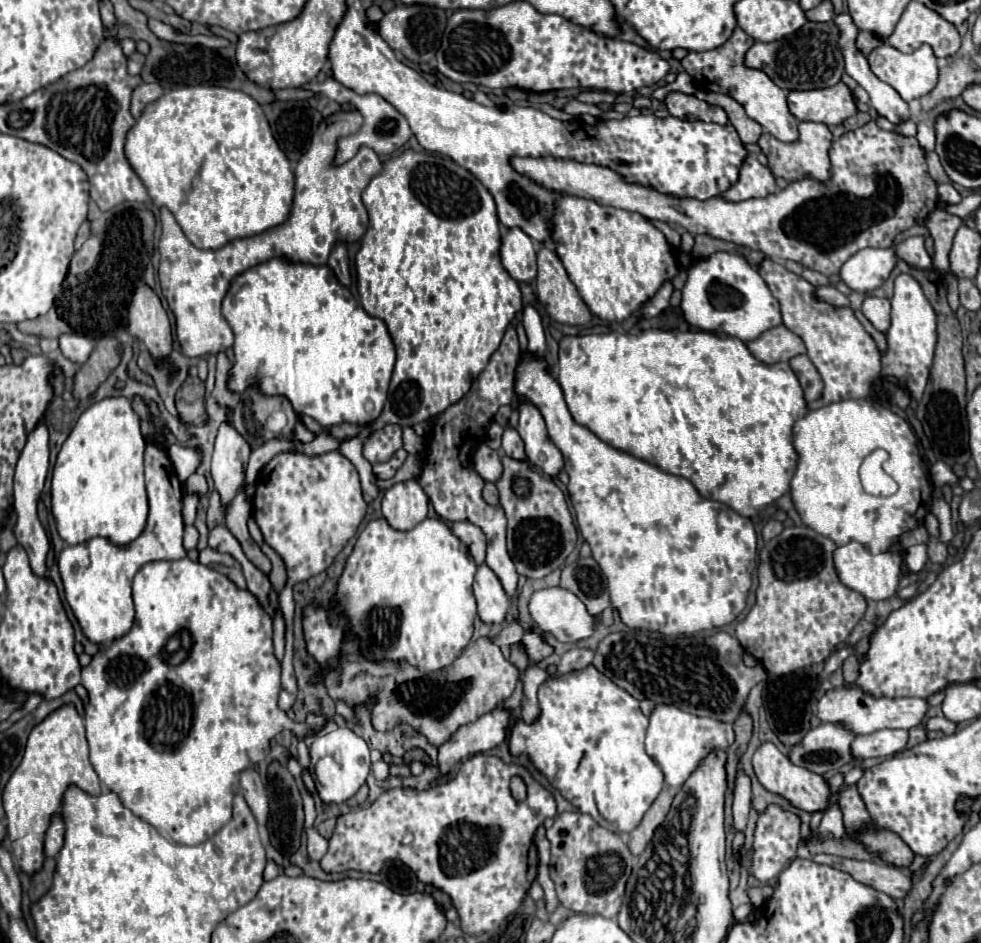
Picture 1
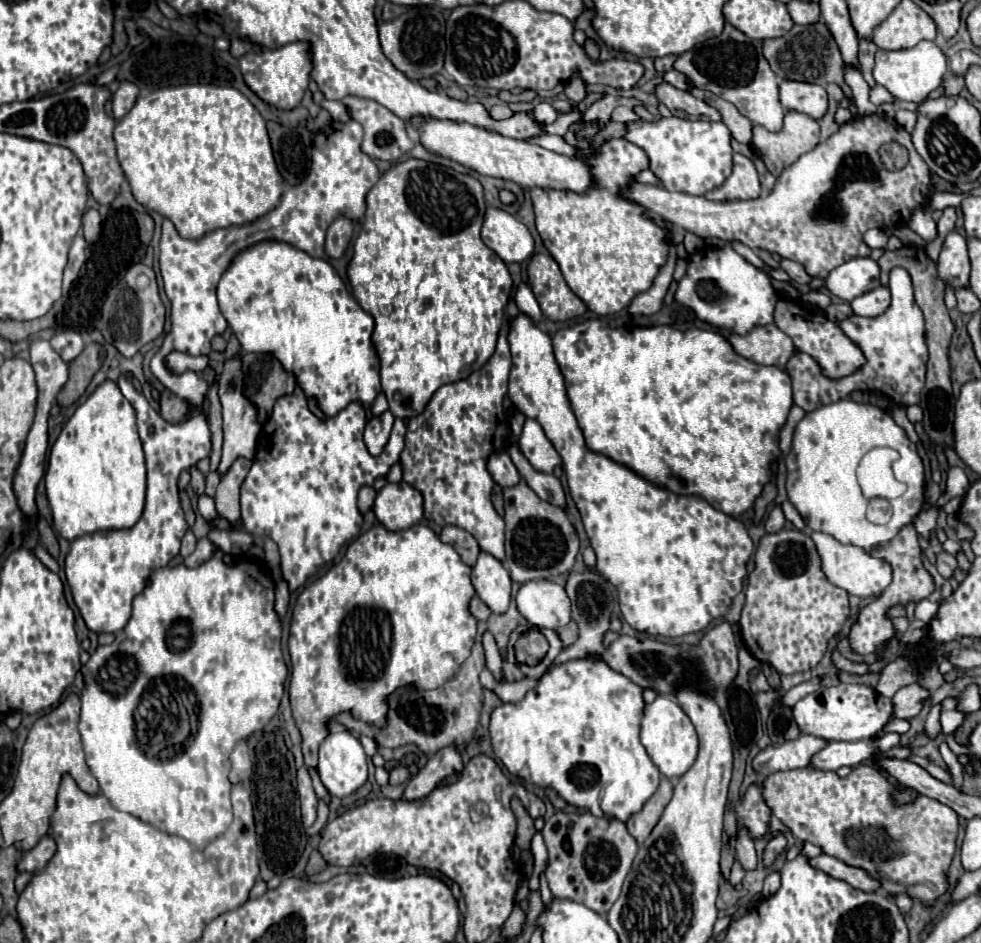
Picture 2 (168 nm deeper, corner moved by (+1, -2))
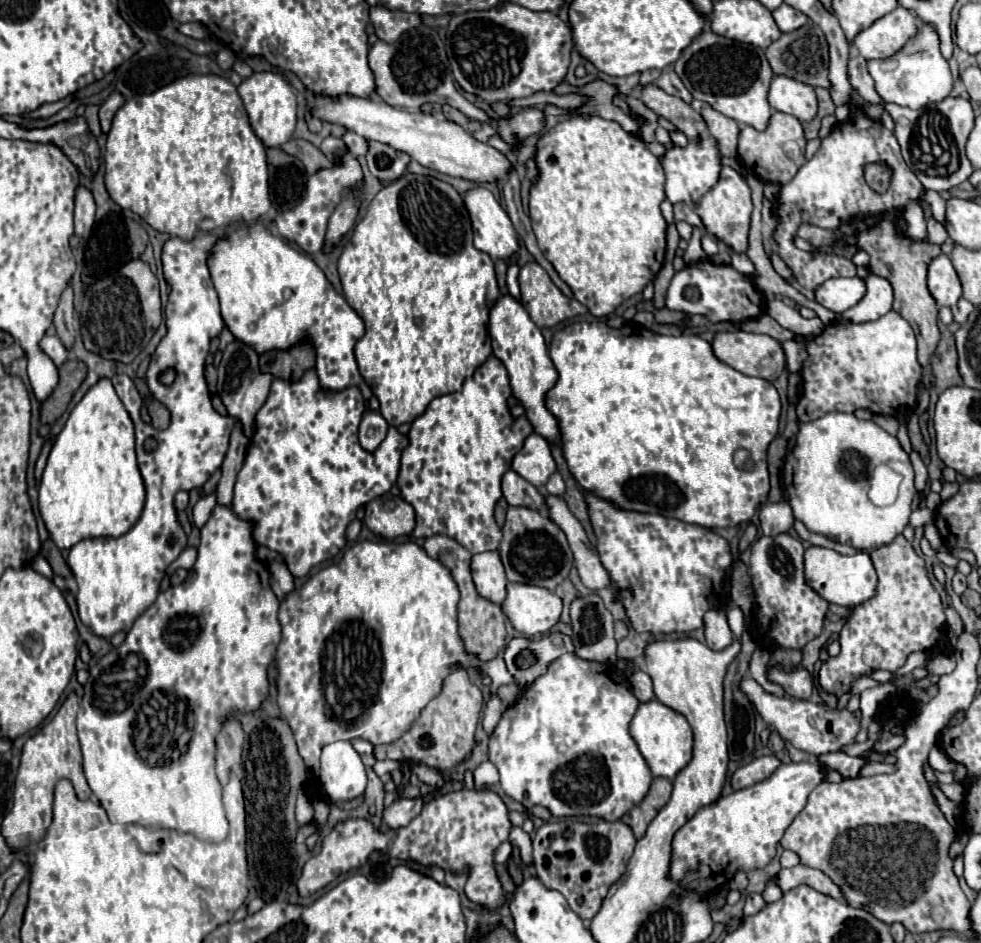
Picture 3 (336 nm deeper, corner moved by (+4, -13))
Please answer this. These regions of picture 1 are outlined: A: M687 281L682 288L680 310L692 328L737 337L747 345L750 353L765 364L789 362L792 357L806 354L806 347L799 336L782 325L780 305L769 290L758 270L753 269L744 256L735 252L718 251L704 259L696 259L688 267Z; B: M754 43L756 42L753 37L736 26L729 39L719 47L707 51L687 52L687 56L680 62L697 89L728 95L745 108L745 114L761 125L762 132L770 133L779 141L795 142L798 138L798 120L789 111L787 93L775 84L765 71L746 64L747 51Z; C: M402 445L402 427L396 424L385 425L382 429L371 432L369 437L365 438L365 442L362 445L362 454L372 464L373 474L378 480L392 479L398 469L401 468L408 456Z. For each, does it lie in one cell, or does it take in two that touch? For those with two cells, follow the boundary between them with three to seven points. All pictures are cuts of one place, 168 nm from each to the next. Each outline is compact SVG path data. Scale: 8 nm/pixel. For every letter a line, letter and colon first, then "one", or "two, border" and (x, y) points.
A: two, border (781, 325), (767, 328), (753, 340), (745, 343)
B: one
C: two, border (402, 448), (399, 448), (388, 460), (372, 464)

